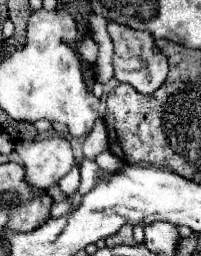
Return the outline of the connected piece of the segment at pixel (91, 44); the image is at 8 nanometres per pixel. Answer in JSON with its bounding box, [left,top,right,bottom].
[76,38,98,64]

